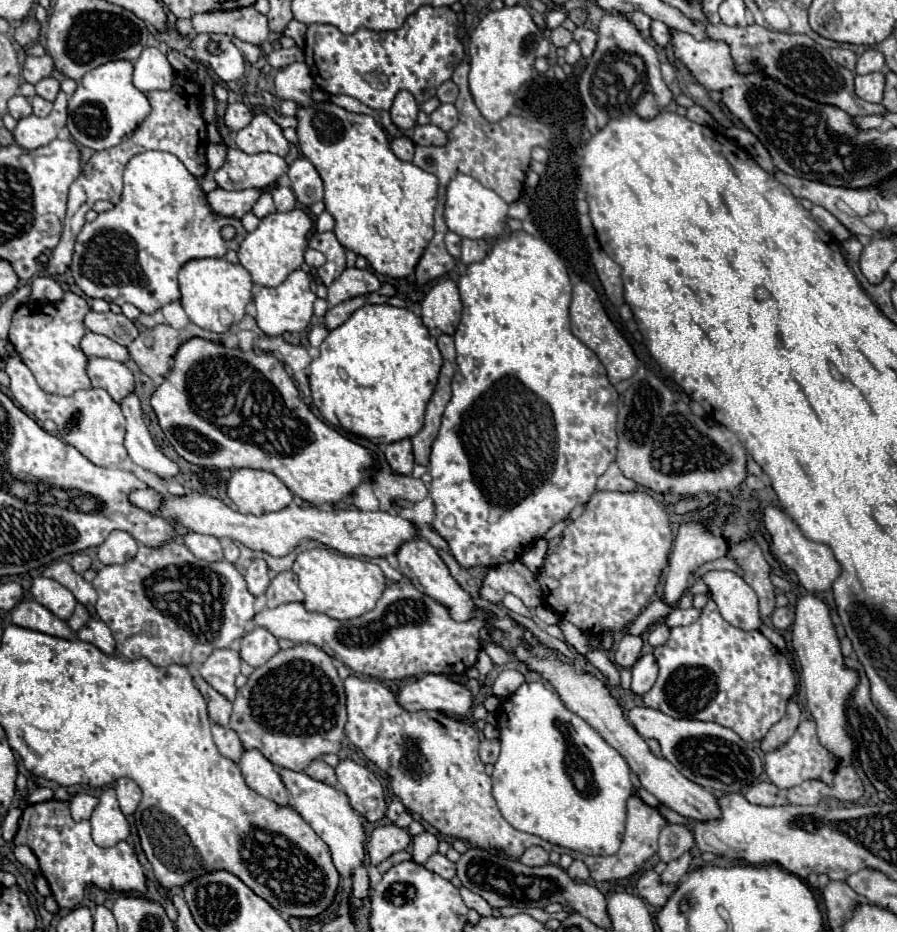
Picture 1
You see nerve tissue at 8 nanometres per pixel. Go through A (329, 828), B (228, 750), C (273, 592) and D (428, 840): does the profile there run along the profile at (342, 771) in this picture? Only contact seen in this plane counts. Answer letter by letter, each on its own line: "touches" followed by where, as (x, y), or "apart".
A: touches (349, 803)
B: apart
C: apart
D: apart

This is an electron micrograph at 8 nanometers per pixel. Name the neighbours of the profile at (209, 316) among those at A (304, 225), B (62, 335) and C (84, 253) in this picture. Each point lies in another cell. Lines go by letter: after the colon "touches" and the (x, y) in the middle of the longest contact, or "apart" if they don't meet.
A: touches (248, 273)
B: apart
C: touches (185, 263)

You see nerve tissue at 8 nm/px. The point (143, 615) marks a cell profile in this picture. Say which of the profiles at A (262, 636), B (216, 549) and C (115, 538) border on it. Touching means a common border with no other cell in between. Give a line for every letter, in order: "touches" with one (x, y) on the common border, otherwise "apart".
A: touches (244, 634)
B: touches (199, 557)
C: touches (126, 560)

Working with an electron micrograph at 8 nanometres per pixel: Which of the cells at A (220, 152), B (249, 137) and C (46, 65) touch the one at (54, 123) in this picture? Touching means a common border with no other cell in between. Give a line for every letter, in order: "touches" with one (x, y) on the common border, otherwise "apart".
A: apart
B: apart
C: apart

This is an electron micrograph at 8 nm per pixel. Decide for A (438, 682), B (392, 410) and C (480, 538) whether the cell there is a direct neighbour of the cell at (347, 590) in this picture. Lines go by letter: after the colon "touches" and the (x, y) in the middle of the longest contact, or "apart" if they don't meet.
A: apart
B: apart
C: apart

